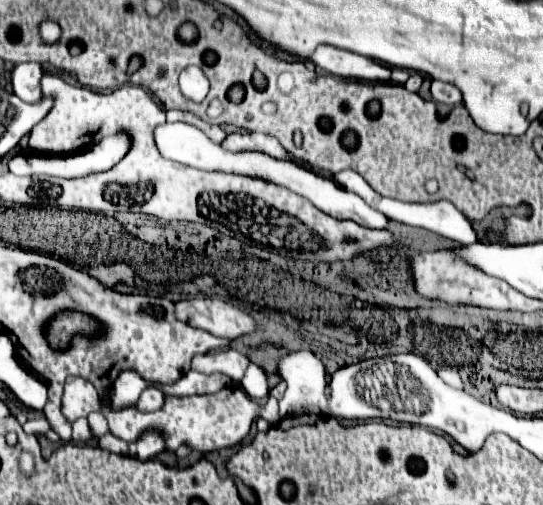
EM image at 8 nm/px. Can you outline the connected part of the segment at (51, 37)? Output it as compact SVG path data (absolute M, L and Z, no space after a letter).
M49 20L43 21L40 24L40 35L44 41L56 41L60 37L60 26Z

